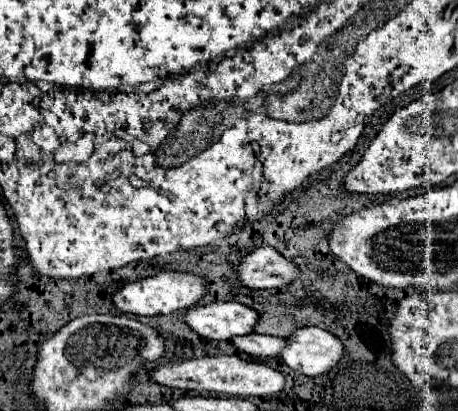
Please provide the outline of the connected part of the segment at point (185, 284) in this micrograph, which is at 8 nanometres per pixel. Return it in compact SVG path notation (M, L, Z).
M161 270L155 276L125 284L115 294L115 306L125 314L137 314L137 316L157 316L157 314L171 314L175 310L189 310L193 308L205 294L207 294L207 280L203 276L191 274L191 272L179 272L179 270Z

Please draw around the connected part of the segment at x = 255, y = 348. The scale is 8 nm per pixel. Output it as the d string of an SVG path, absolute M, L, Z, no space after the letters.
M249 334L249 336L239 336L231 340L237 350L251 354L251 356L279 356L279 352L287 346L287 340L277 338L277 336L261 336L261 334Z

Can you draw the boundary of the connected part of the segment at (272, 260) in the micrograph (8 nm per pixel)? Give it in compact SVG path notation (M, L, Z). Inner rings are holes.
M261 246L253 250L237 268L241 284L253 290L281 288L295 282L301 274L293 260L285 258L271 246Z

